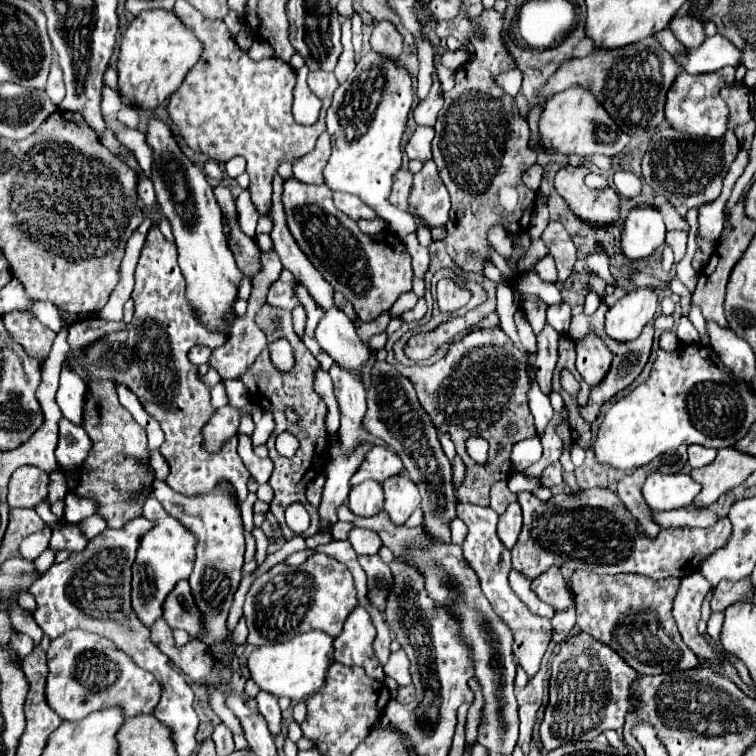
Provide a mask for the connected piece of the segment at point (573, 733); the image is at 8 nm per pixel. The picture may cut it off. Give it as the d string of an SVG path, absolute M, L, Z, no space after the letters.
M587 632L565 640L551 662L549 704L539 726L541 744L547 752L573 742L591 742L605 730L621 730L625 714L633 710L631 684L637 672L609 646L597 642Z

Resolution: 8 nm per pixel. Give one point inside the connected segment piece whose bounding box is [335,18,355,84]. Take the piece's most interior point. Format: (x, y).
(345, 66)

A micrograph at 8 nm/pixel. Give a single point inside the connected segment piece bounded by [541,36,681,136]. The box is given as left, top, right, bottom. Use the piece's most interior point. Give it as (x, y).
(631, 82)

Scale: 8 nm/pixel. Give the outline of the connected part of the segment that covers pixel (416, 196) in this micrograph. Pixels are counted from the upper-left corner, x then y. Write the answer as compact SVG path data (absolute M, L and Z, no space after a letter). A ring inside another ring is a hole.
M431 160L425 162L421 172L417 172L413 176L413 190L411 190L411 196L409 196L409 212L413 216L423 218L431 228L433 226L445 226L445 222L447 222L447 216L449 216L449 192L447 192L445 184L439 178L435 162L431 162Z

